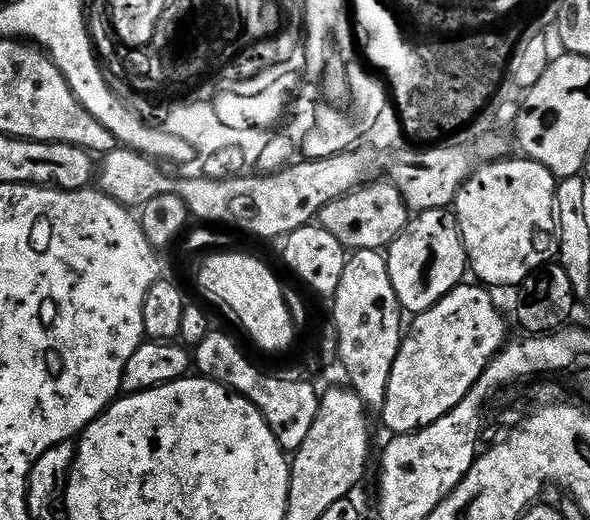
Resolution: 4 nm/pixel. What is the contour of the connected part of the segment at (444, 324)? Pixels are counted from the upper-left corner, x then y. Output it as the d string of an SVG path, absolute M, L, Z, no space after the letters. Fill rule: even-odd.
M468 281L461 283L459 287L446 293L442 301L438 301L421 315L415 316L411 320L412 328L409 331L407 328L406 334L401 338L400 352L390 373L390 385L382 412L384 423L392 435L408 435L411 431L417 431L426 425L434 425L438 417L450 413L450 409L454 409L454 405L458 405L466 397L471 387L478 381L478 377L481 377L483 371L490 365L492 358L509 341L508 323L492 300L493 292L487 286L471 287L470 283Z

